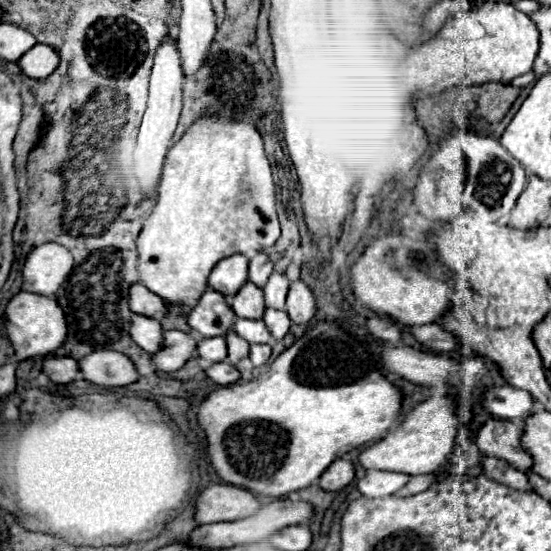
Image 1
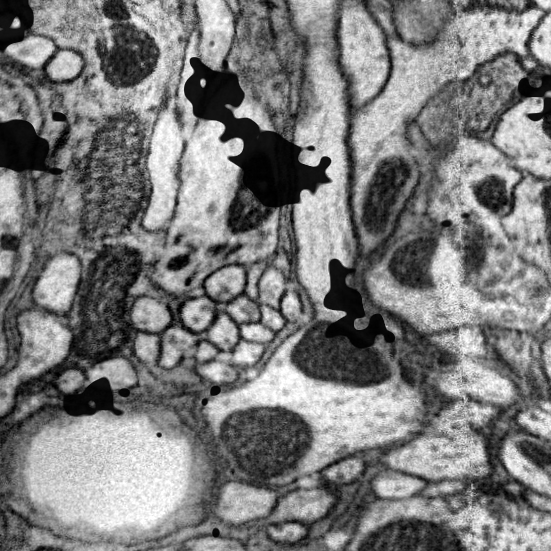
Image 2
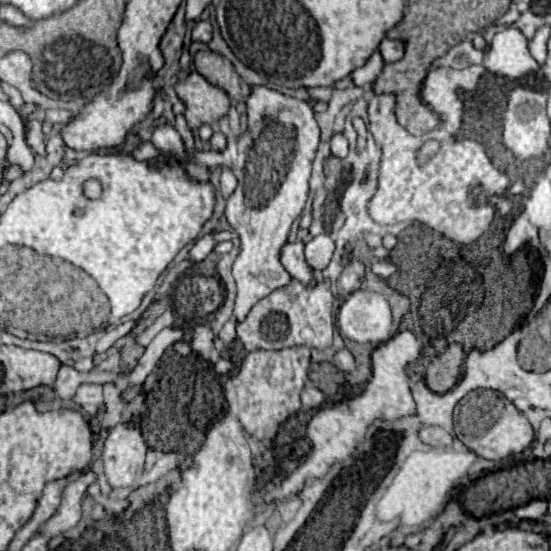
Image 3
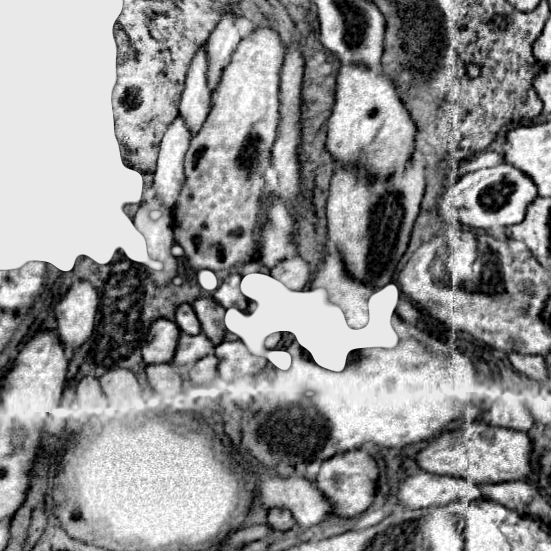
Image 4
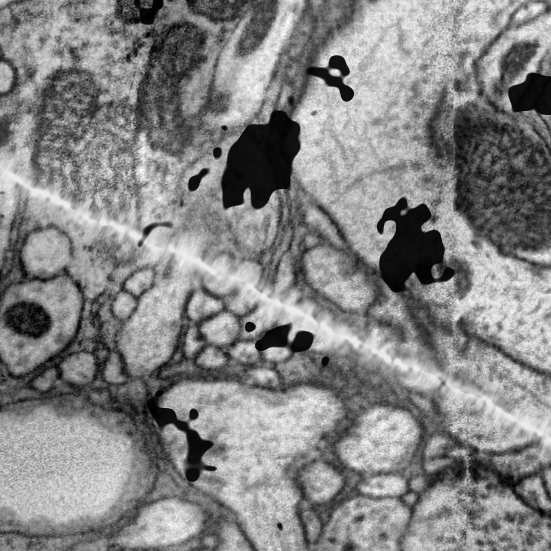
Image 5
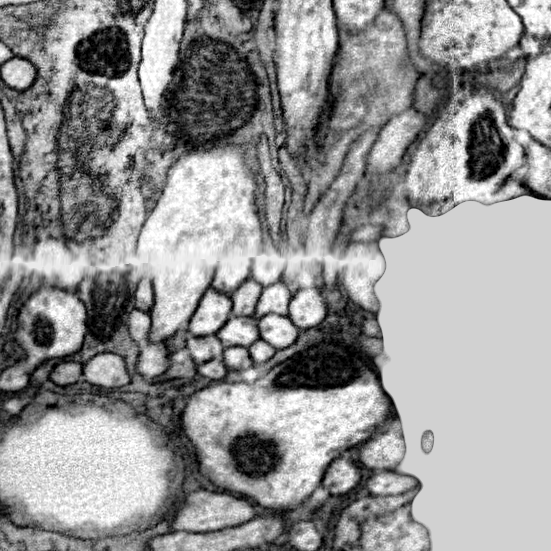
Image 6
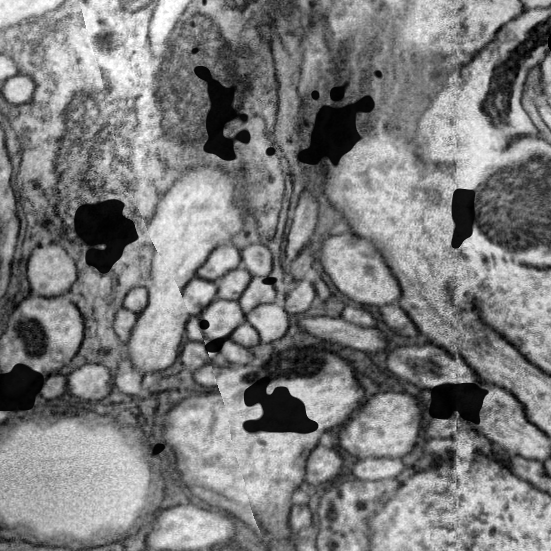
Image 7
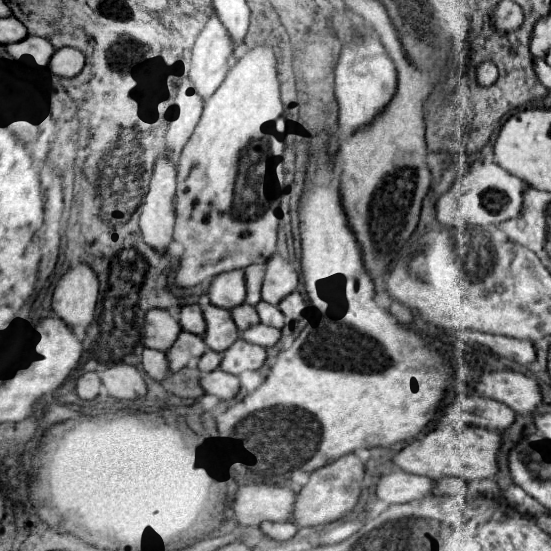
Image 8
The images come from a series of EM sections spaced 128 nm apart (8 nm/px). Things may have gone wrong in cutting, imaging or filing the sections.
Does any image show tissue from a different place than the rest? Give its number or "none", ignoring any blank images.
3

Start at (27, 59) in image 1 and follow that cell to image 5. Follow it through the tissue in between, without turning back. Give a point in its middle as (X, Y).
(0, 77)

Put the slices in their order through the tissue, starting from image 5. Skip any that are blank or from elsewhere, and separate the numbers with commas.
5, 7, 6, 1, 2, 8, 4

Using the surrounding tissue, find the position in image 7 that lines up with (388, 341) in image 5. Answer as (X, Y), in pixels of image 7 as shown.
(392, 329)

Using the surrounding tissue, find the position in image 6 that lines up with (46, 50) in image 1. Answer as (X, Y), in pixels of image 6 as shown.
(35, 59)

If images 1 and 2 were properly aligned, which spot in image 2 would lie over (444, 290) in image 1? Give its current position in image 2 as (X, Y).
(438, 292)

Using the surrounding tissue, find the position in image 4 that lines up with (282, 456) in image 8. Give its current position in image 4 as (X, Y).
(289, 456)

